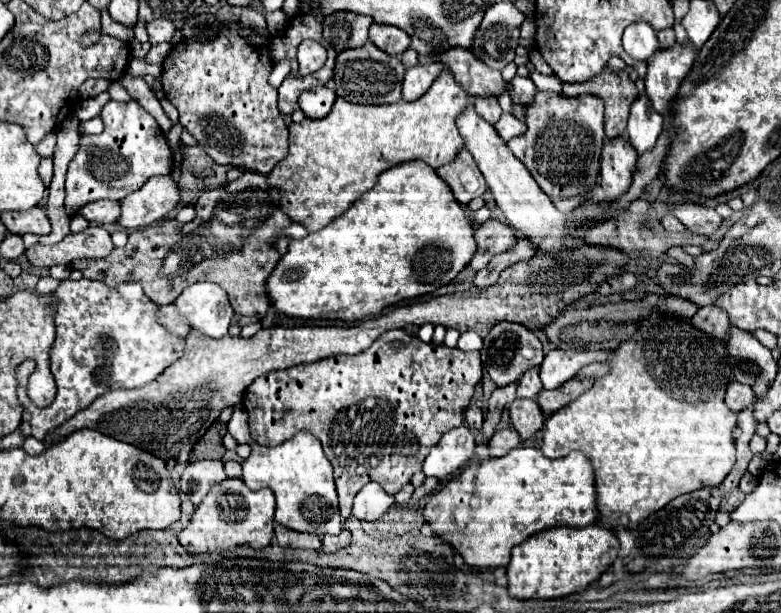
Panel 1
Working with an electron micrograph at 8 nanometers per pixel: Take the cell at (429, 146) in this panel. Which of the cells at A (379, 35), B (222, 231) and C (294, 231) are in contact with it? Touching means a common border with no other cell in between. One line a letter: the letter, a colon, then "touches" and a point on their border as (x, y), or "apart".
A: apart
B: touches (278, 199)
C: touches (302, 225)

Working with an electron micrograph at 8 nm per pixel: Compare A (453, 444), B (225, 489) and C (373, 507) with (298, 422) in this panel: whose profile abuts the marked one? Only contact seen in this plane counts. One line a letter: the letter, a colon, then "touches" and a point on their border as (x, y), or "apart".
A: touches (437, 443)
B: apart
C: touches (364, 485)

